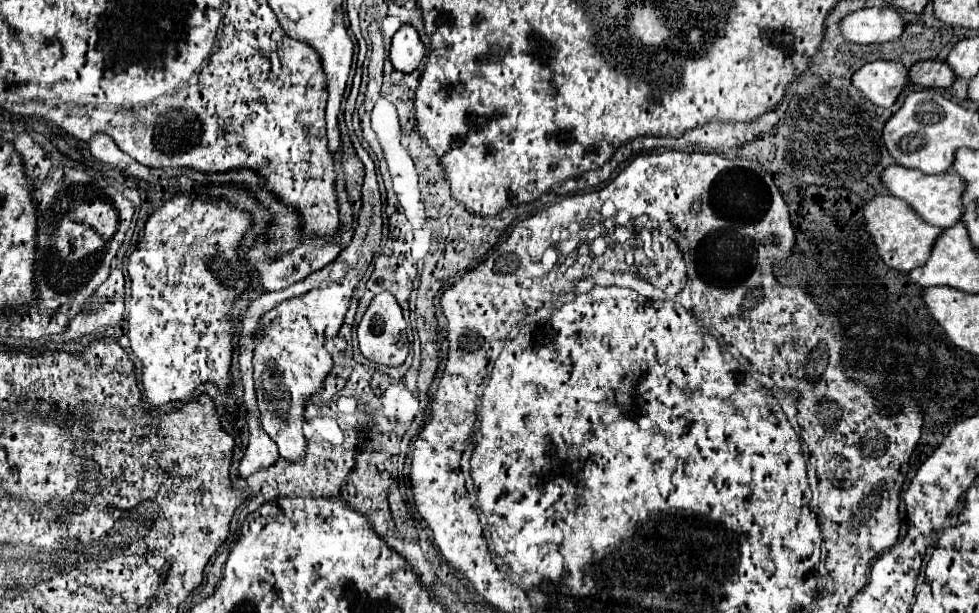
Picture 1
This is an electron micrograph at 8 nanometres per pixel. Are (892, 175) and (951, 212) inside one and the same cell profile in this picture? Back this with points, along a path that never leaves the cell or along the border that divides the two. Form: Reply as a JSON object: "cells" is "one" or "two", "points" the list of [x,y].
{"cells":"one","points":[[941,206]]}

